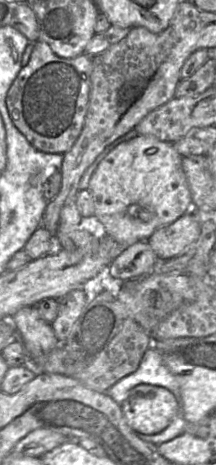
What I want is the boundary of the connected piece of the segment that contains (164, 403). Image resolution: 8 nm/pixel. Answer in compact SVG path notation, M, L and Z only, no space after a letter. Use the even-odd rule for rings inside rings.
M150 384L133 387L121 409L128 425L142 435L162 432L180 412L180 406L169 390Z

